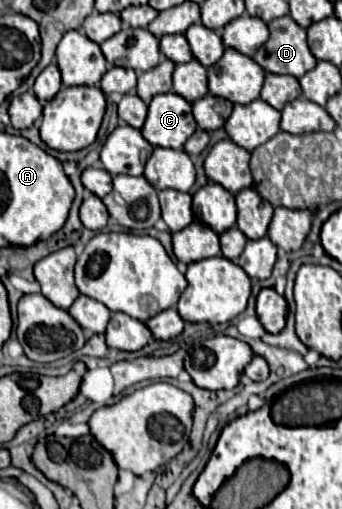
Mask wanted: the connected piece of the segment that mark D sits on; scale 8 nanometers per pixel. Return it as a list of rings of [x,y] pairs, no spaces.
[[[290,16],[272,20],[268,28],[268,42],[252,56],[252,60],[266,74],[290,74],[300,78],[316,66],[316,58],[306,42],[306,30],[300,28]]]

